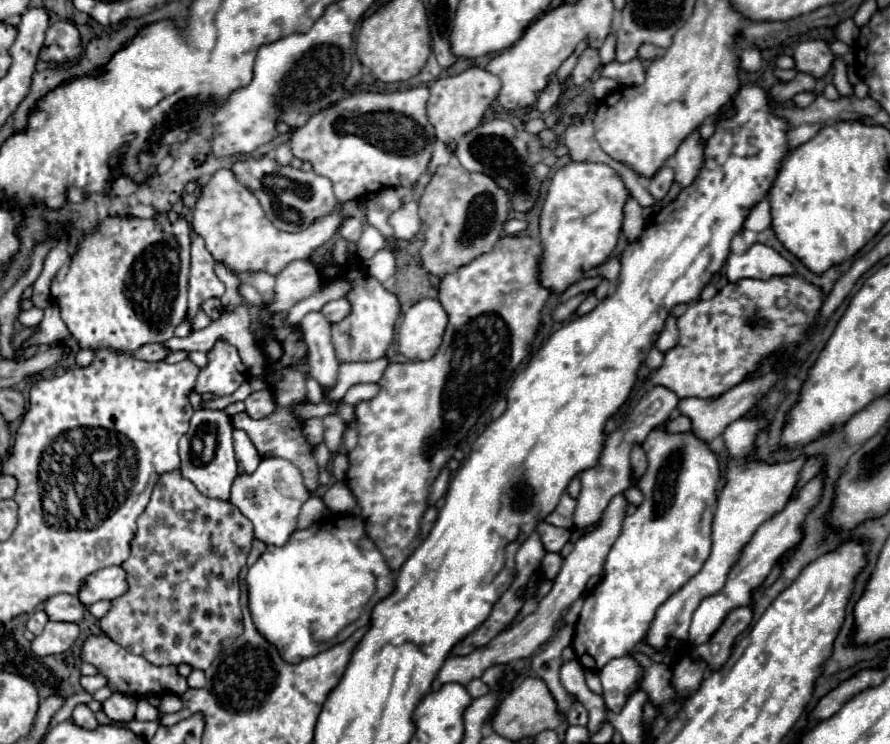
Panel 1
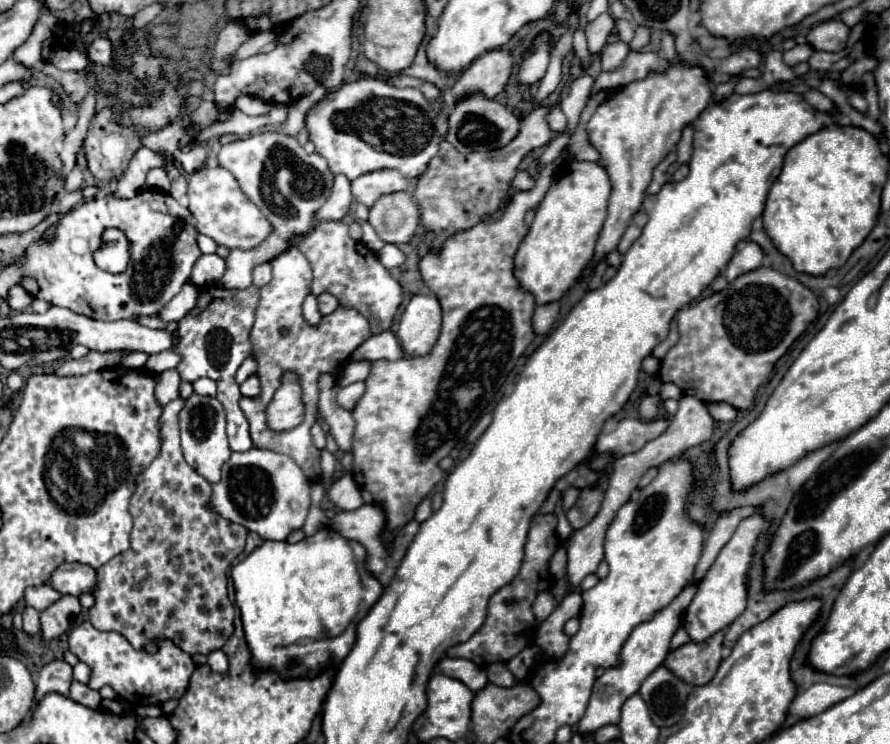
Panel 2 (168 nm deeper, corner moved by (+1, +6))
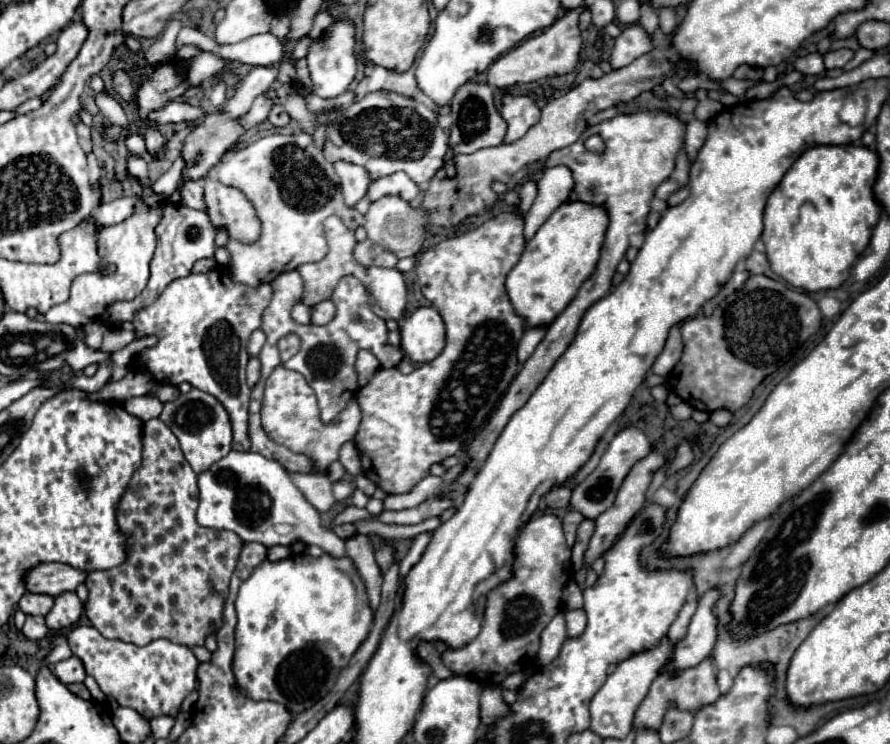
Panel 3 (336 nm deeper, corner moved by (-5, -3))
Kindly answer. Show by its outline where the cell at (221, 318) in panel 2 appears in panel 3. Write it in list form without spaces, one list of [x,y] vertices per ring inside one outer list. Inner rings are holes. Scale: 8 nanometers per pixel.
[[[211,269],[207,273],[191,273],[173,281],[161,297],[141,309],[133,319],[135,337],[157,337],[153,347],[143,349],[133,359],[133,369],[151,373],[157,383],[179,385],[183,381],[211,393],[225,407],[233,425],[233,449],[249,451],[247,413],[251,387],[245,381],[247,339],[259,329],[261,313],[271,301],[271,285],[257,287],[237,283],[225,269]]]

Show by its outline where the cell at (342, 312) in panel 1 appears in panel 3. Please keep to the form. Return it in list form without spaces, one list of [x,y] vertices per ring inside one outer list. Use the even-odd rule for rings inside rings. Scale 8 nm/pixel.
[[[321,301],[311,307],[311,323],[313,325],[327,325],[335,315],[335,305],[331,301]]]

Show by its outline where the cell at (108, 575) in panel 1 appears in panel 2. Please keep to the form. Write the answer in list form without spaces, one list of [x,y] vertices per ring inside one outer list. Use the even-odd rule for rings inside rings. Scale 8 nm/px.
[[[63,564],[55,570],[49,584],[61,594],[71,594],[71,596],[81,596],[85,592],[93,594],[95,572],[97,570],[87,564]]]

